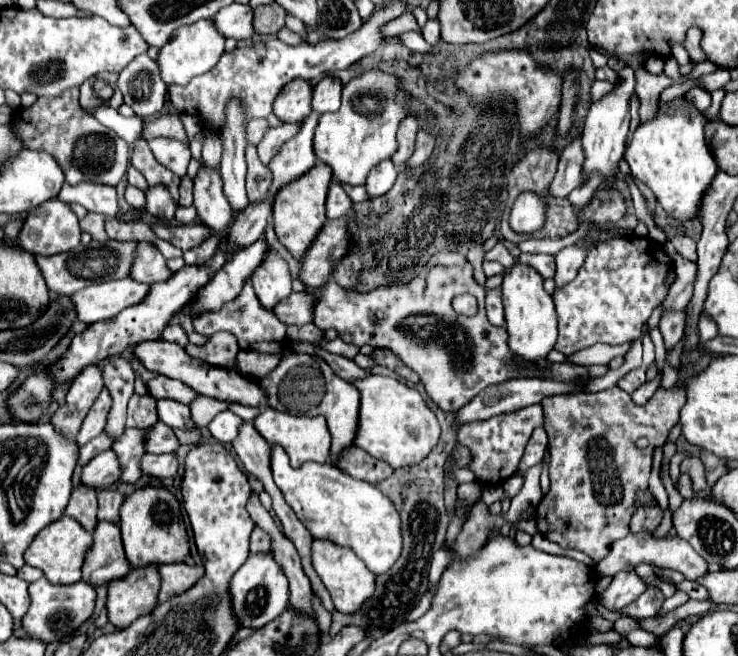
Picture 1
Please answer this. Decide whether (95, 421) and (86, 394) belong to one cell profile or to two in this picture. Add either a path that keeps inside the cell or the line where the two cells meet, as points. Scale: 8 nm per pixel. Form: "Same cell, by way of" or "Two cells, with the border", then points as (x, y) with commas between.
Two cells, with the border (75, 441), (83, 419), (85, 419), (89, 409), (91, 409), (104, 388)

